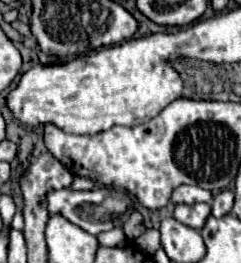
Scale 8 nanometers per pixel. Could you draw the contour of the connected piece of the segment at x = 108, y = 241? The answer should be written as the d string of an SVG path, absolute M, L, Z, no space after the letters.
M116 227L116 229L110 229L110 231L106 231L106 233L100 233L100 235L98 235L98 243L104 245L104 247L116 247L116 245L128 245L130 241L128 241L126 235L122 233L122 229Z

